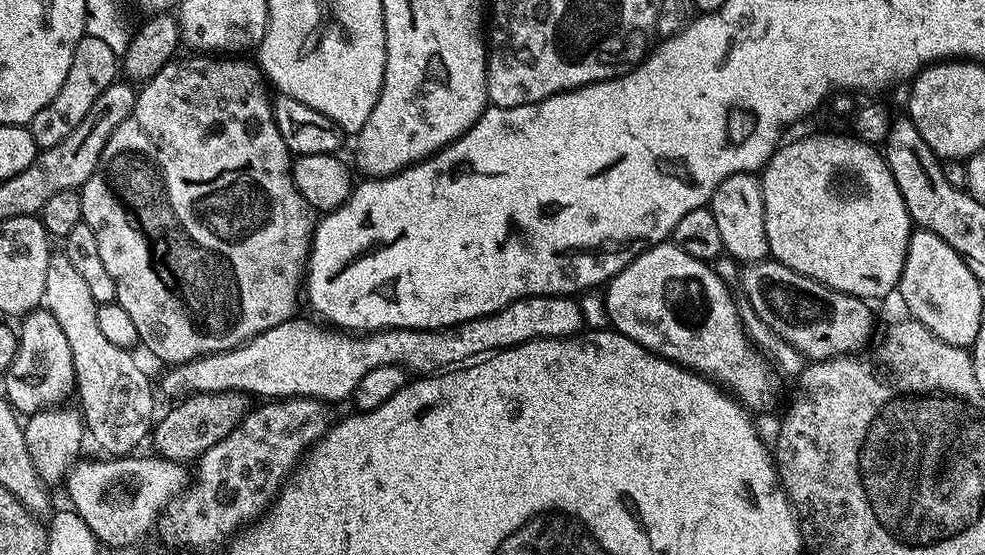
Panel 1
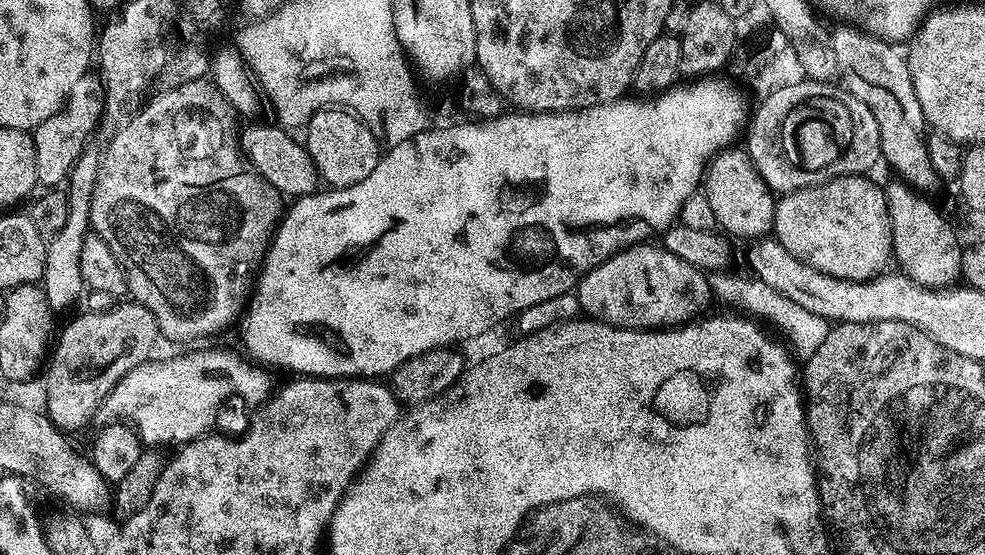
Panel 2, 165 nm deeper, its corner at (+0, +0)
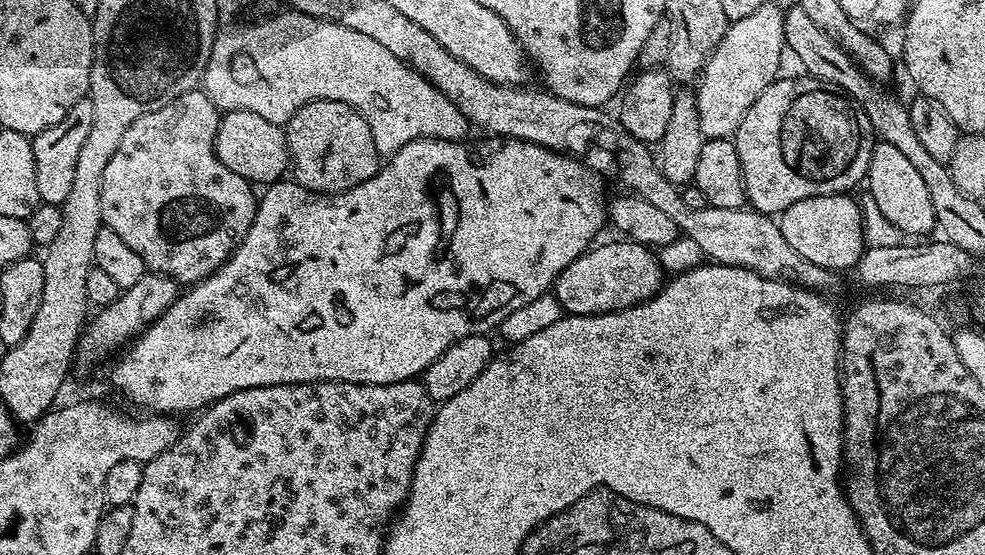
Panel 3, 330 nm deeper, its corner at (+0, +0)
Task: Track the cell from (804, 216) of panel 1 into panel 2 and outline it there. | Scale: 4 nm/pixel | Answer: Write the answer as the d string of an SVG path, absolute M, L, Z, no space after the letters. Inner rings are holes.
M864 174L835 176L832 180L783 193L777 199L772 223L775 240L786 246L794 258L806 262L806 266L814 266L814 270L822 270L822 274L830 274L839 280L872 280L881 275L889 267L888 260L890 264L894 256L888 197L883 187L879 188L868 179L872 178Z

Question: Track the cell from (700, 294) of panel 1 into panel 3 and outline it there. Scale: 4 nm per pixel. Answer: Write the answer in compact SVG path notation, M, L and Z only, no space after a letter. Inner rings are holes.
M627 238L615 239L609 244L597 243L578 258L574 258L574 262L570 262L570 266L566 266L562 274L558 274L554 285L554 295L567 315L601 316L604 312L621 312L646 303L651 296L660 291L666 272L660 267L657 253L647 248L645 244L636 244Z

